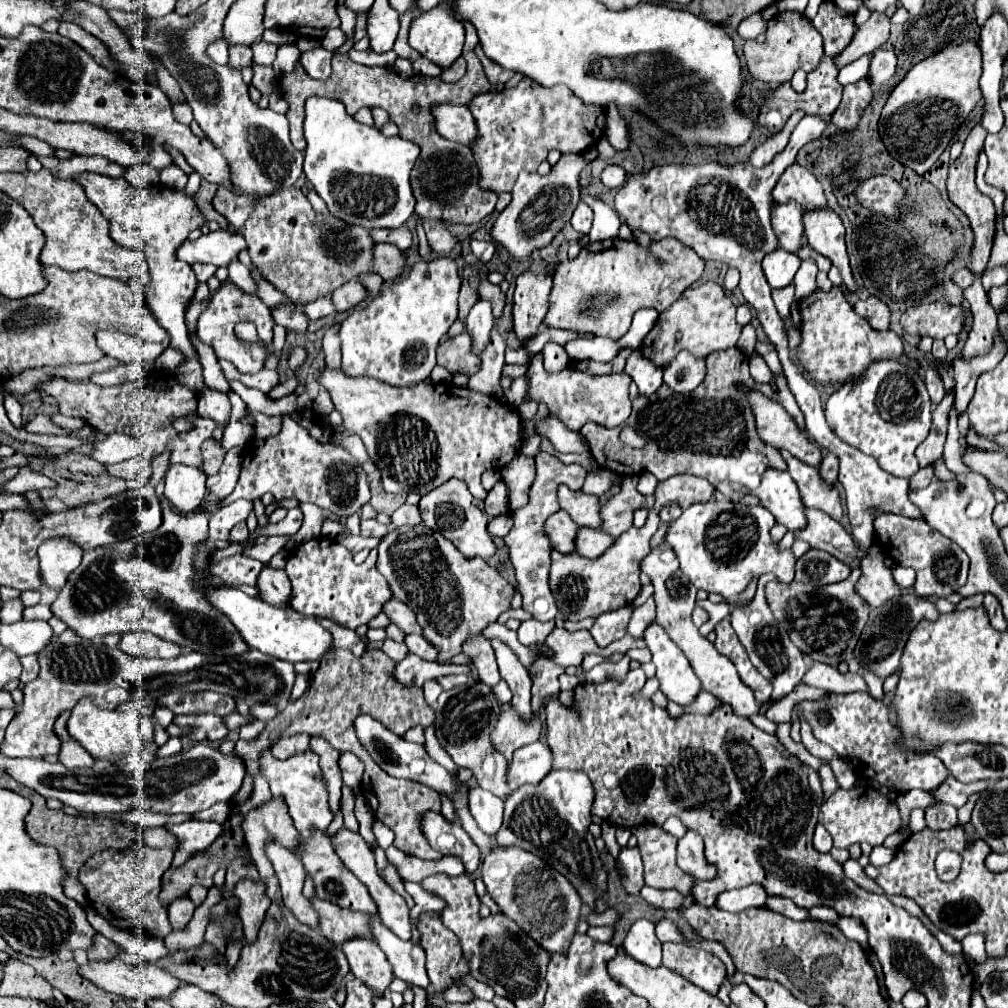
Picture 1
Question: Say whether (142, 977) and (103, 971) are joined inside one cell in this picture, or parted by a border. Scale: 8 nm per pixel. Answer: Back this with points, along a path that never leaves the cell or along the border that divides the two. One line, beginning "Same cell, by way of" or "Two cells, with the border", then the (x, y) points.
Same cell, by way of (130, 984)

